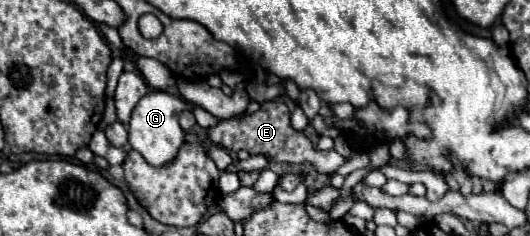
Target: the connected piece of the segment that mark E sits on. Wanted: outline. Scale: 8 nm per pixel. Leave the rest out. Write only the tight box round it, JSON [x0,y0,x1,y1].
[208,100,345,176]

